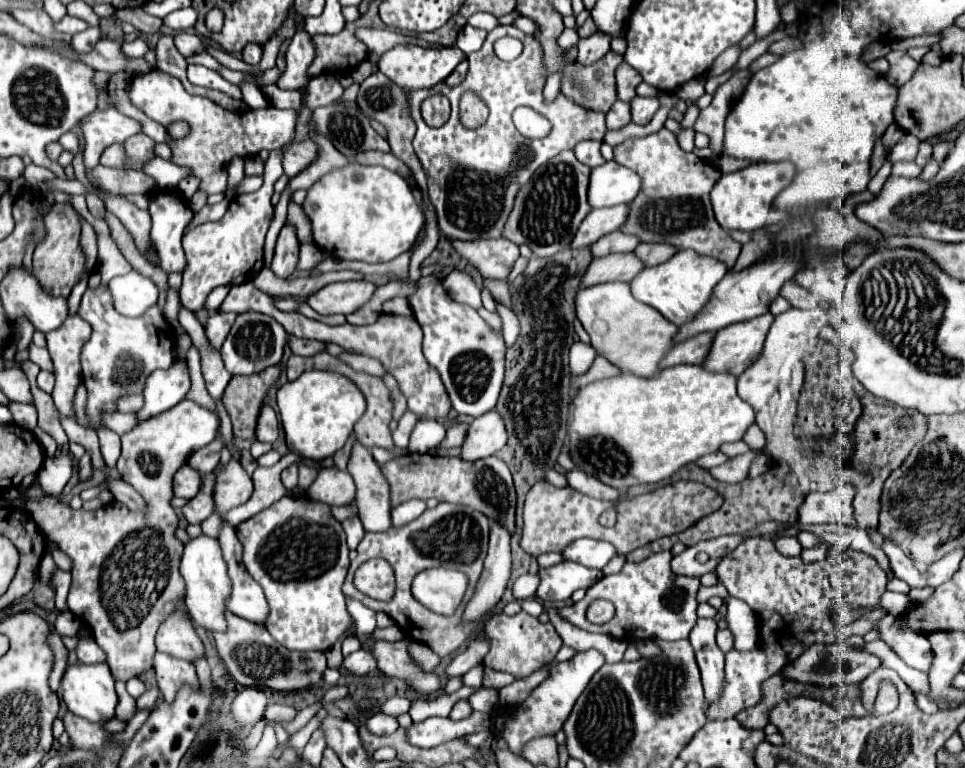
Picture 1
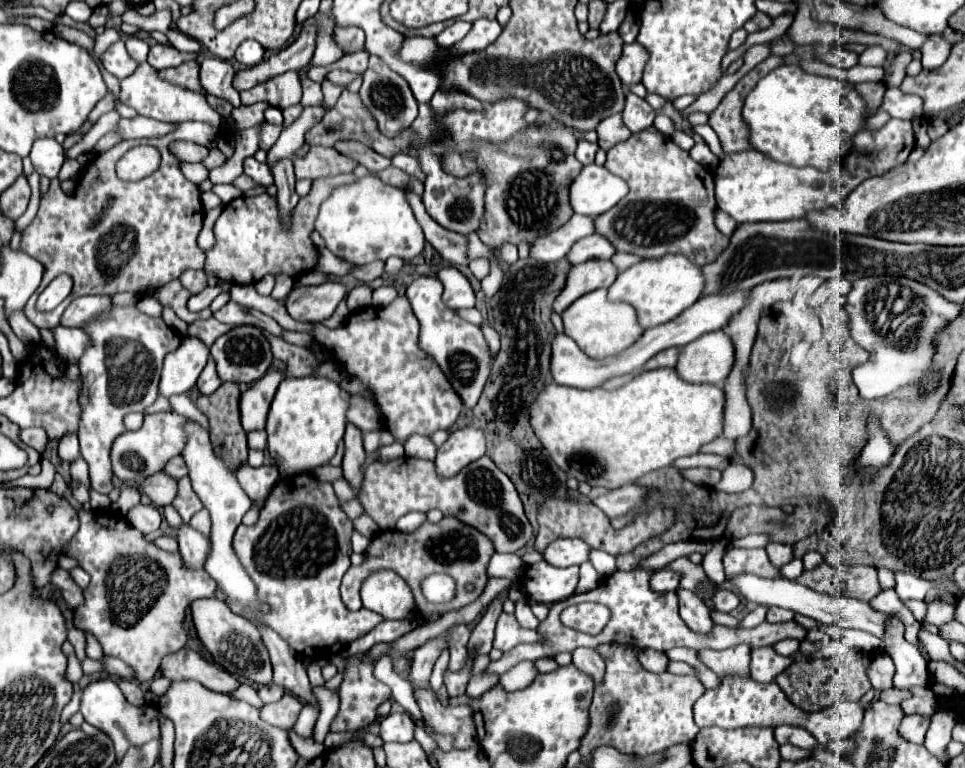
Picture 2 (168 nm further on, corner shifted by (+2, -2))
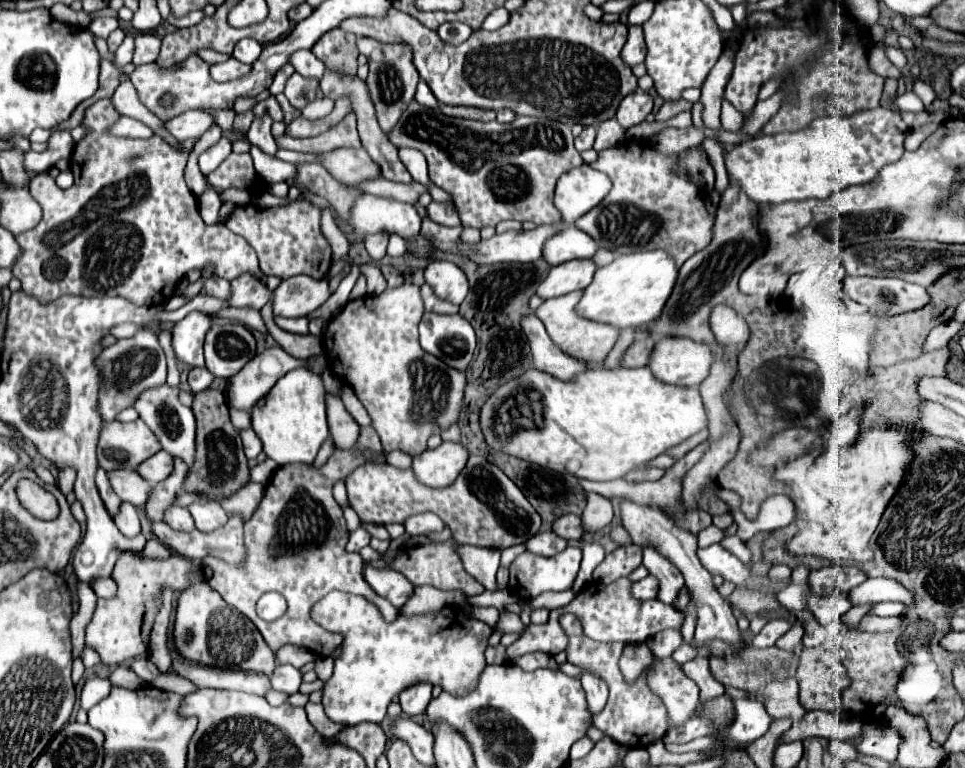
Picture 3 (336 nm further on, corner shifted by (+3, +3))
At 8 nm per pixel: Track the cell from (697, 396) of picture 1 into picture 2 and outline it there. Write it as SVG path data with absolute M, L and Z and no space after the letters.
M657 368L639 372L631 382L617 390L593 388L581 390L571 386L551 384L533 404L531 424L539 432L541 444L551 452L553 460L569 474L589 486L619 488L633 484L647 472L671 466L681 456L693 456L703 444L713 442L723 434L725 392L717 384L685 382L675 368Z

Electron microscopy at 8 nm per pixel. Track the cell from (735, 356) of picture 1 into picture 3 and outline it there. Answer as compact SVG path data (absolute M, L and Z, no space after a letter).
M662 337L650 355L648 369L652 375L670 385L700 385L712 367L712 349L682 337Z

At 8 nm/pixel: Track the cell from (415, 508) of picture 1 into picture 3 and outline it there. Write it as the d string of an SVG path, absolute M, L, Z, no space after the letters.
M422 513L410 517L404 527L408 535L428 535L428 533L440 533L444 529L444 523L434 513Z

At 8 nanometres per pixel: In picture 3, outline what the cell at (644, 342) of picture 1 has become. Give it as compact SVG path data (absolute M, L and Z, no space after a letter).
M580 291L562 295L562 297L554 297L550 301L544 301L534 313L544 323L554 345L558 349L562 349L566 355L570 355L578 361L584 361L584 363L602 363L618 339L618 329L574 315L574 305L578 303L580 297L582 297Z

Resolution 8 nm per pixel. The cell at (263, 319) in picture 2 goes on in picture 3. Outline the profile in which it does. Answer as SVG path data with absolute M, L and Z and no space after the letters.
M244 273L244 275L236 277L230 283L232 283L232 297L230 297L228 303L232 307L254 307L254 309L260 309L272 297L270 289L266 287L266 279L258 279L252 273Z

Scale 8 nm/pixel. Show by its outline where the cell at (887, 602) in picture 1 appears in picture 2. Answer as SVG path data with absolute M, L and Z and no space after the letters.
M773 606L768 609L766 620L769 623L788 622L793 620L795 615L791 610Z

